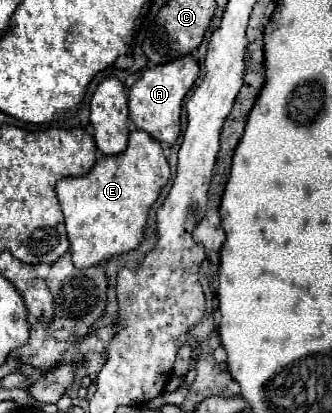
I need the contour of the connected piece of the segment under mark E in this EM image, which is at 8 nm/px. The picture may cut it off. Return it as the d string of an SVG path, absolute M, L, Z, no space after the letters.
M131 130L129 144L121 154L101 156L85 176L59 180L55 192L65 216L75 266L89 268L133 250L143 238L147 212L167 184L169 174L161 144L141 130Z

